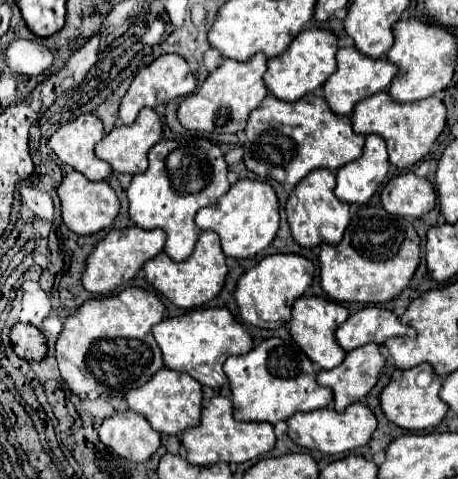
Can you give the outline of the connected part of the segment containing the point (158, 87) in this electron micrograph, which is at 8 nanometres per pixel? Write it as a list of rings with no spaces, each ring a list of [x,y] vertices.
[[[161,55],[157,61],[153,61],[151,65],[147,65],[145,69],[141,69],[133,83],[129,85],[125,97],[123,97],[123,105],[119,107],[119,119],[123,121],[123,125],[131,125],[137,117],[137,113],[143,107],[157,107],[157,105],[167,105],[169,101],[183,97],[183,95],[191,95],[195,91],[195,77],[187,65],[187,61],[179,55]]]

